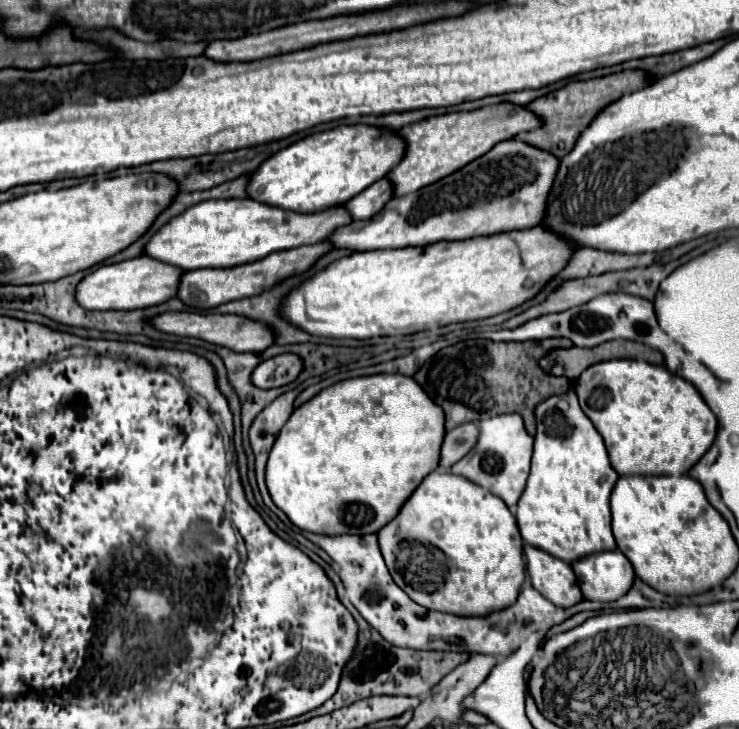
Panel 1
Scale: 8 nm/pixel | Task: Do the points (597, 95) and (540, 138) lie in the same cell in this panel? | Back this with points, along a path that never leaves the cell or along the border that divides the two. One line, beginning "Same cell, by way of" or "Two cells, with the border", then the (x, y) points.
Same cell, by way of (565, 115)

